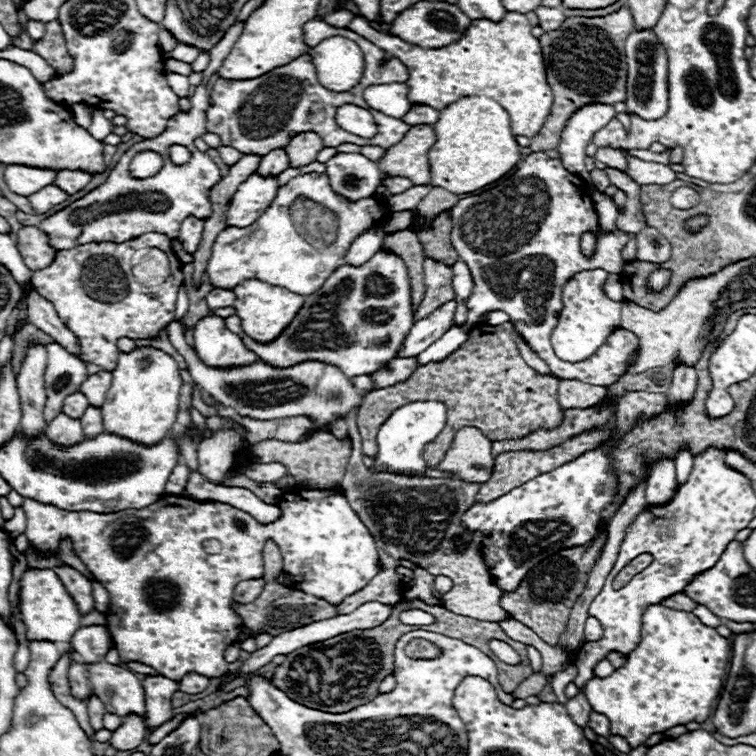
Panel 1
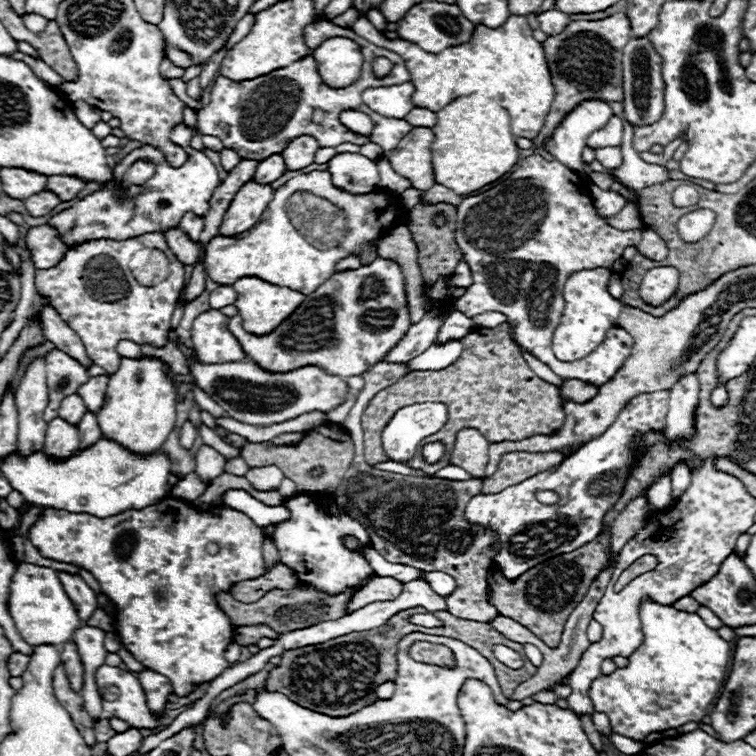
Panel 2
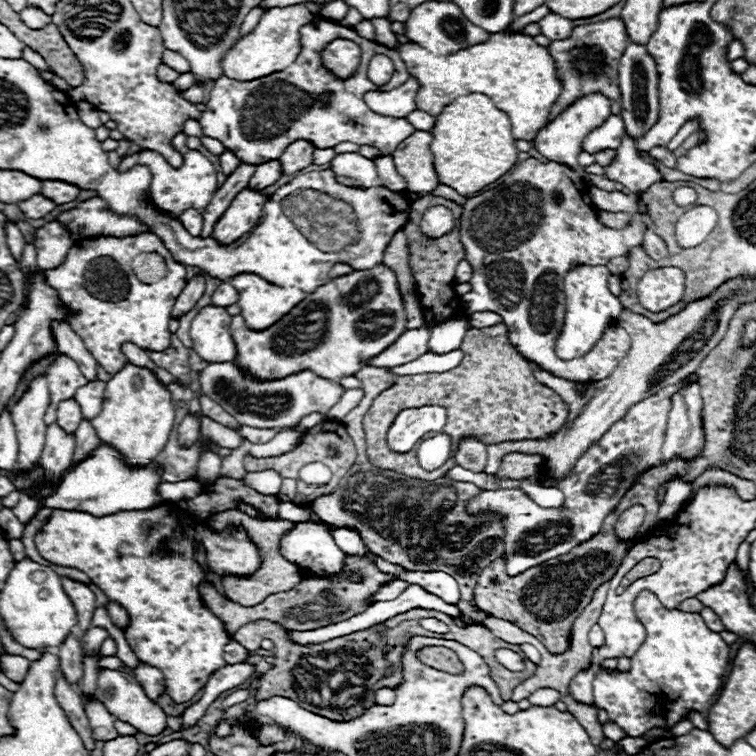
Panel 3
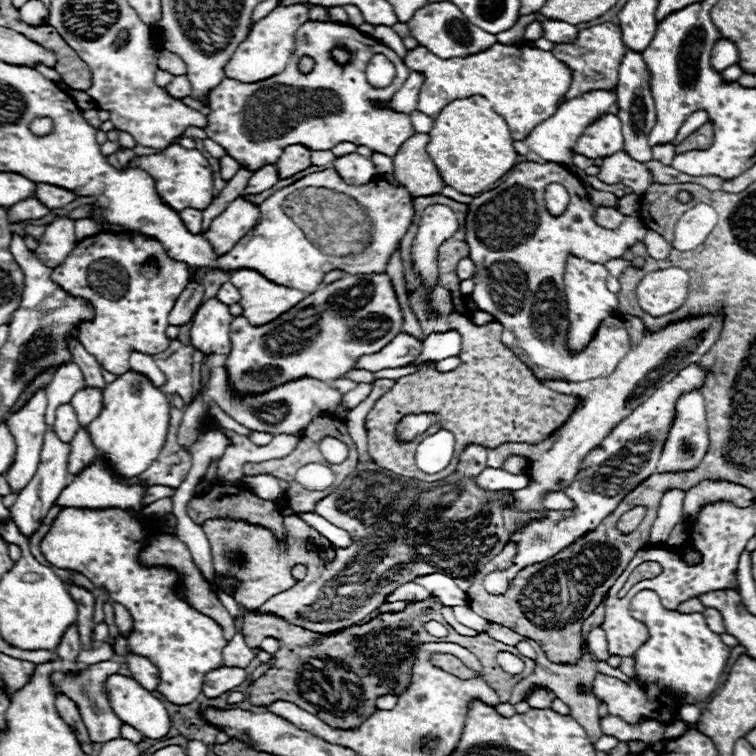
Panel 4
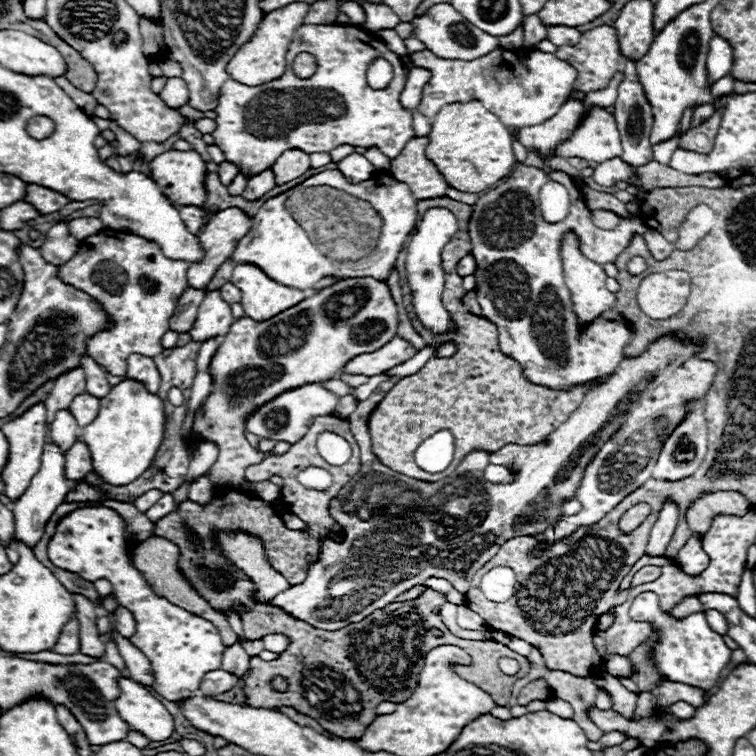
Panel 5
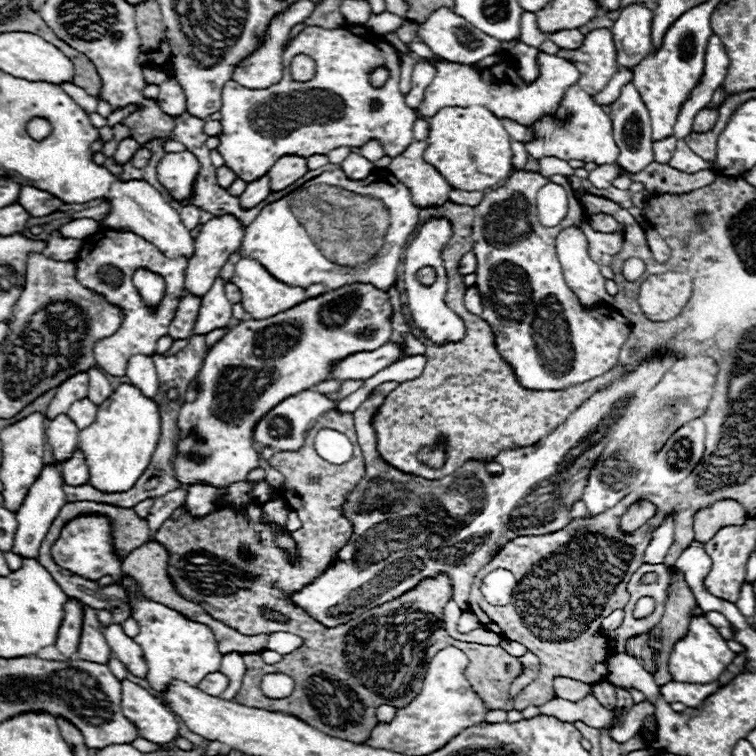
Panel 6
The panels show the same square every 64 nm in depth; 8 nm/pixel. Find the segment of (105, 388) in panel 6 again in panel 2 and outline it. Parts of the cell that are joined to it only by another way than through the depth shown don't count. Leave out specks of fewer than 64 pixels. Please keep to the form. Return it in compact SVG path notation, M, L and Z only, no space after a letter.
M40 306L36 310L36 314L40 318L40 326L42 326L44 336L50 342L54 342L56 348L60 348L62 352L68 352L68 356L72 356L74 360L80 360L80 364L84 364L84 366L92 364L78 334L58 316L58 312L52 306Z

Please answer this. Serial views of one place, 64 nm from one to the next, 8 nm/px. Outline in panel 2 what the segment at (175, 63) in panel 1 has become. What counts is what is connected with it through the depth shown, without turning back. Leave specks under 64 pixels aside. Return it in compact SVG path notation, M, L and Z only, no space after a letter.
M168 58L162 62L160 72L162 72L162 76L164 76L164 78L180 78L180 76L184 76L184 68L174 66Z

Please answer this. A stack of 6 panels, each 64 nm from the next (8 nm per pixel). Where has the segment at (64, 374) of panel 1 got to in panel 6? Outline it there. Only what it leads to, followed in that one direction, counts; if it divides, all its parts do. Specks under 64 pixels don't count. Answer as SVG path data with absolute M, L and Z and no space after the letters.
M78 372L76 376L70 376L66 382L62 382L56 388L56 396L52 398L46 416L48 420L56 418L60 412L68 412L68 408L72 406L72 402L84 398L88 394L88 374L86 372Z

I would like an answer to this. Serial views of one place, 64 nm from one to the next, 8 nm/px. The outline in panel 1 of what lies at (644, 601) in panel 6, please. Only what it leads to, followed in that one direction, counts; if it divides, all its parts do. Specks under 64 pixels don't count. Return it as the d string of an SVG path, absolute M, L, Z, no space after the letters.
M652 604L642 614L642 640L626 656L626 664L608 678L588 680L582 692L592 704L592 710L604 714L610 720L610 734L626 738L630 748L636 748L652 734L664 732L676 724L688 724L692 720L704 722L712 714L714 700L720 696L729 657L729 640L722 638L714 628L704 626L692 612Z

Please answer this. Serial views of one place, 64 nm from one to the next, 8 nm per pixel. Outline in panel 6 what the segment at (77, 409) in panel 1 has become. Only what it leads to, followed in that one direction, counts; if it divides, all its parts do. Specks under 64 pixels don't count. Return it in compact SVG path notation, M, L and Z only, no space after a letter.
M60 414L48 422L46 438L48 438L54 460L64 462L72 456L74 448L78 446L78 432L80 430L76 428L76 424L66 414Z

